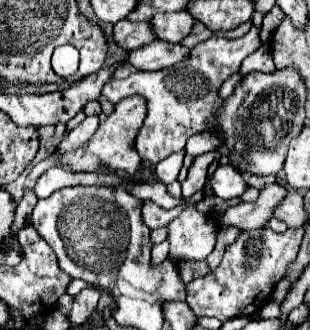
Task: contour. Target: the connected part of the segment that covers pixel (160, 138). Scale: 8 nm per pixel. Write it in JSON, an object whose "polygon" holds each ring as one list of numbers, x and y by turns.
{"polygon":[[252,27,240,39,208,39,192,49,188,61,160,71,136,71,126,79,112,79,104,85,102,95,113,104,124,97,140,93,148,99,148,125,140,131,136,149,144,161,160,163,168,155,182,151,186,139,198,131,208,131,214,125,214,111,220,107,220,85,238,71,242,59,260,47,258,29]]}

